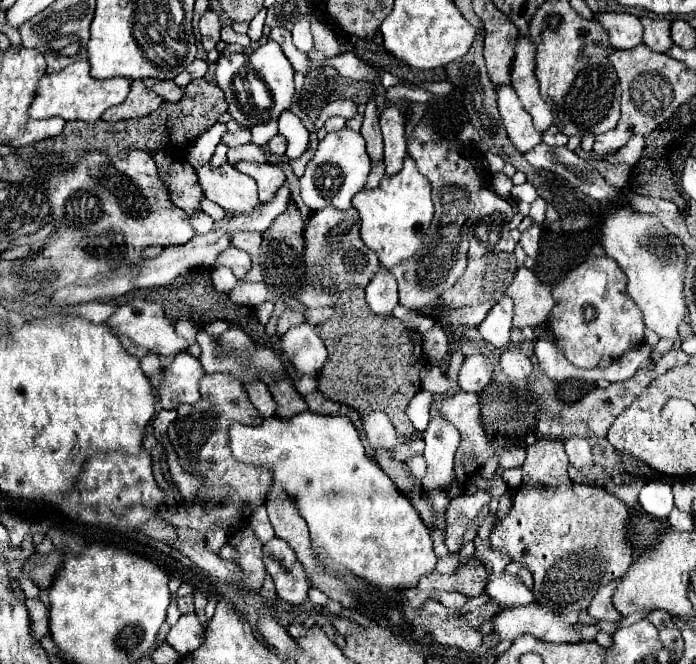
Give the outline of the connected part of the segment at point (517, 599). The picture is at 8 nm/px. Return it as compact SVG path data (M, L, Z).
M490 574L486 594L504 608L526 606L534 602L534 594L524 586L524 582L518 576L512 574Z

